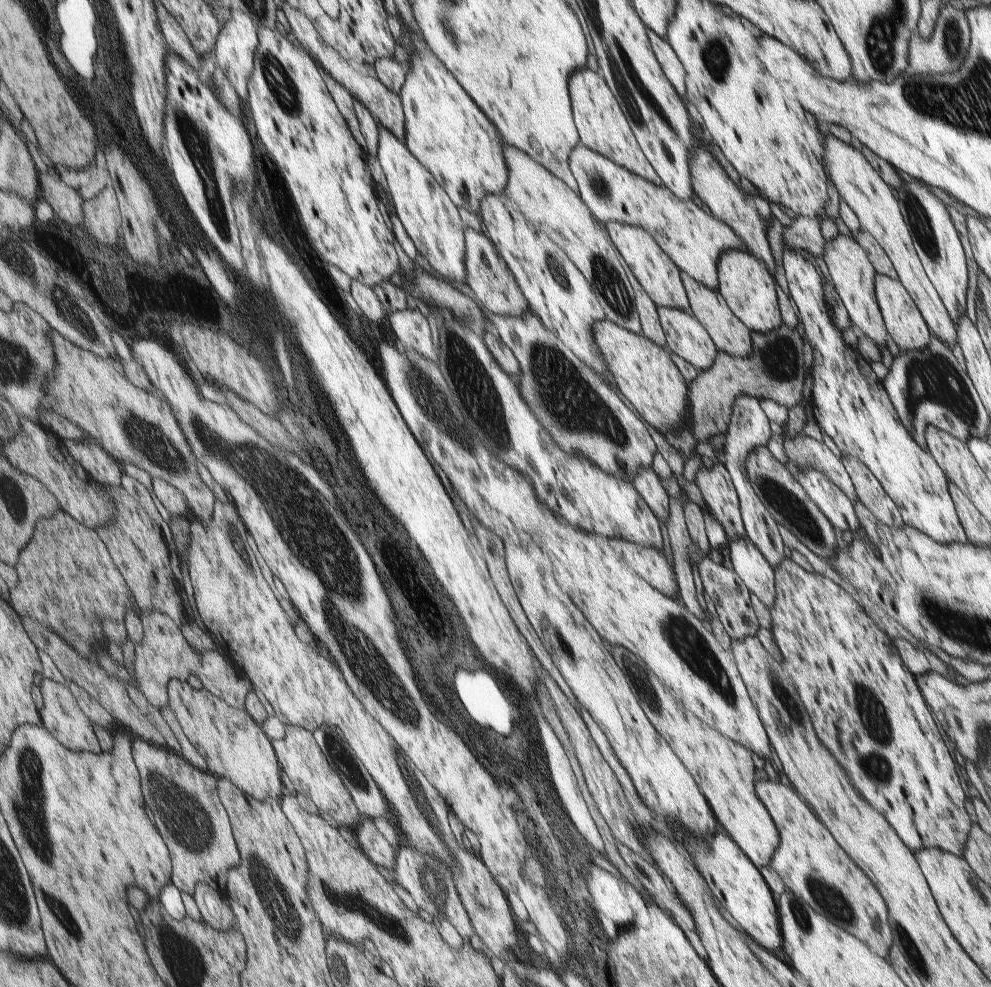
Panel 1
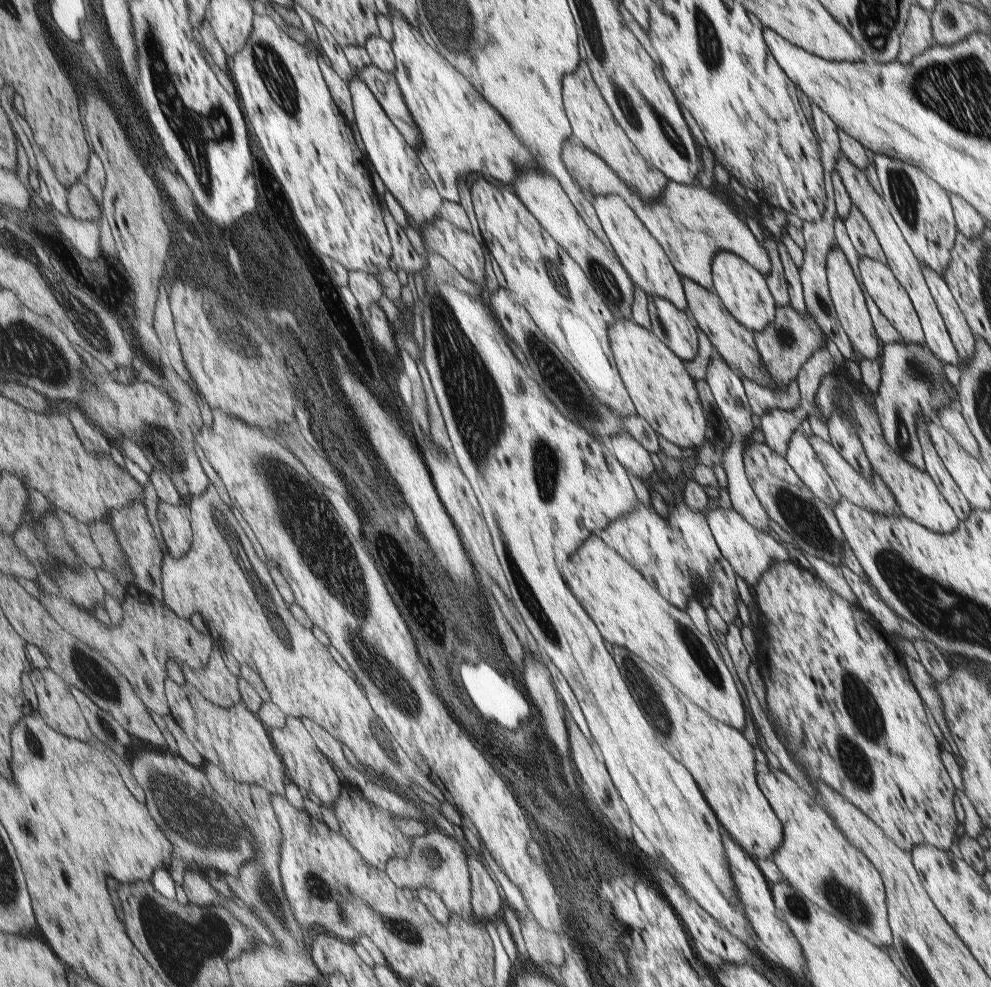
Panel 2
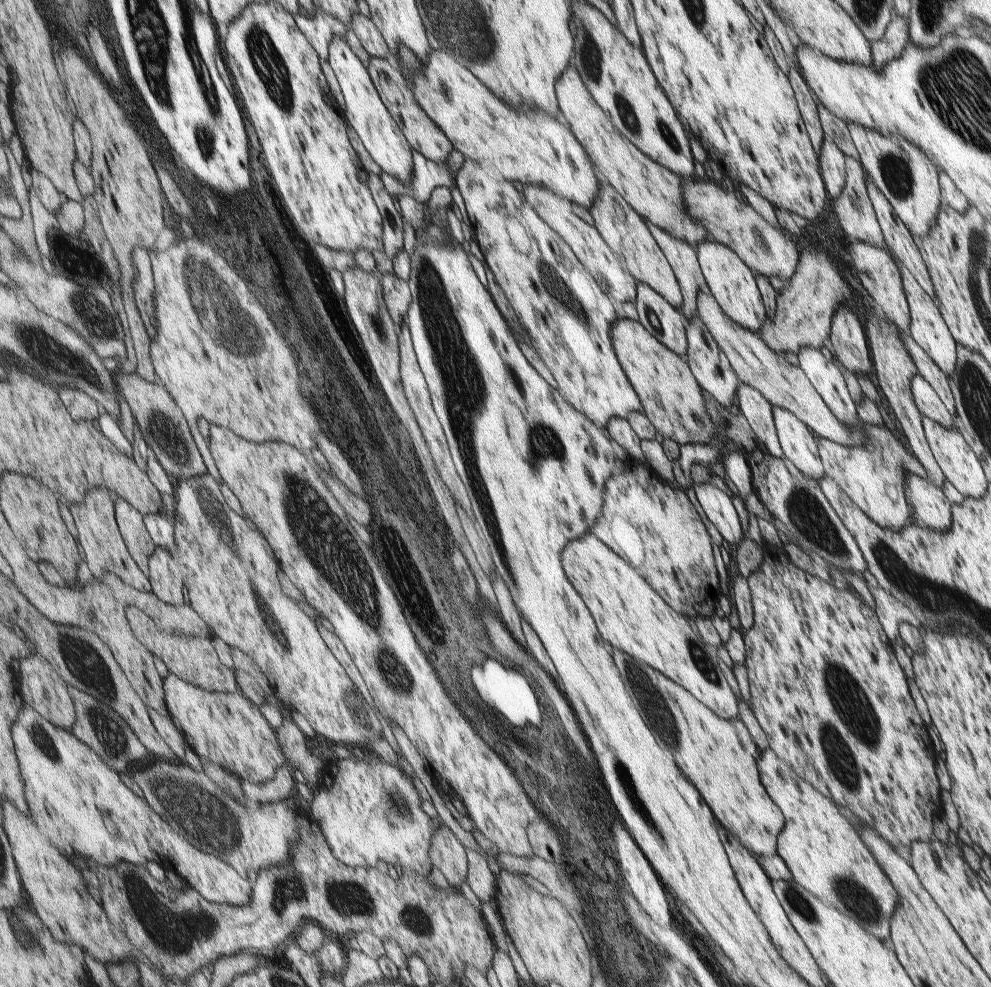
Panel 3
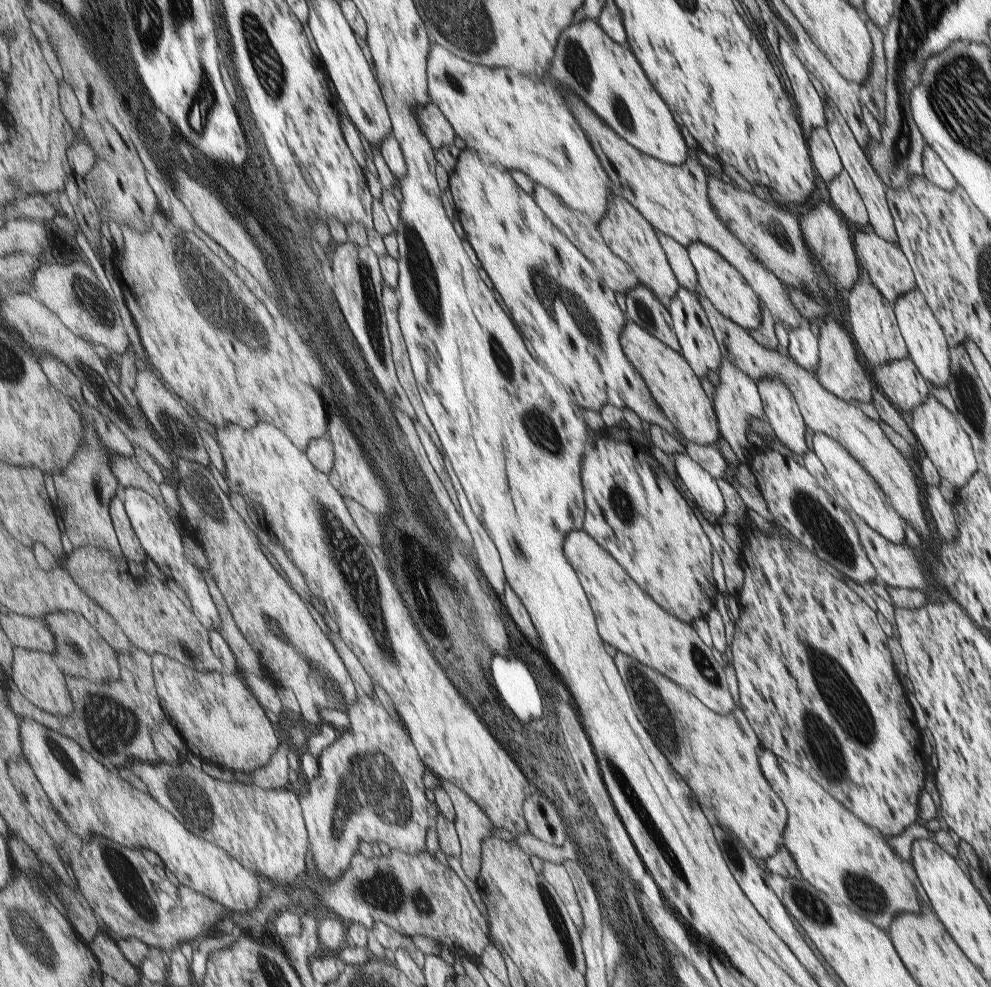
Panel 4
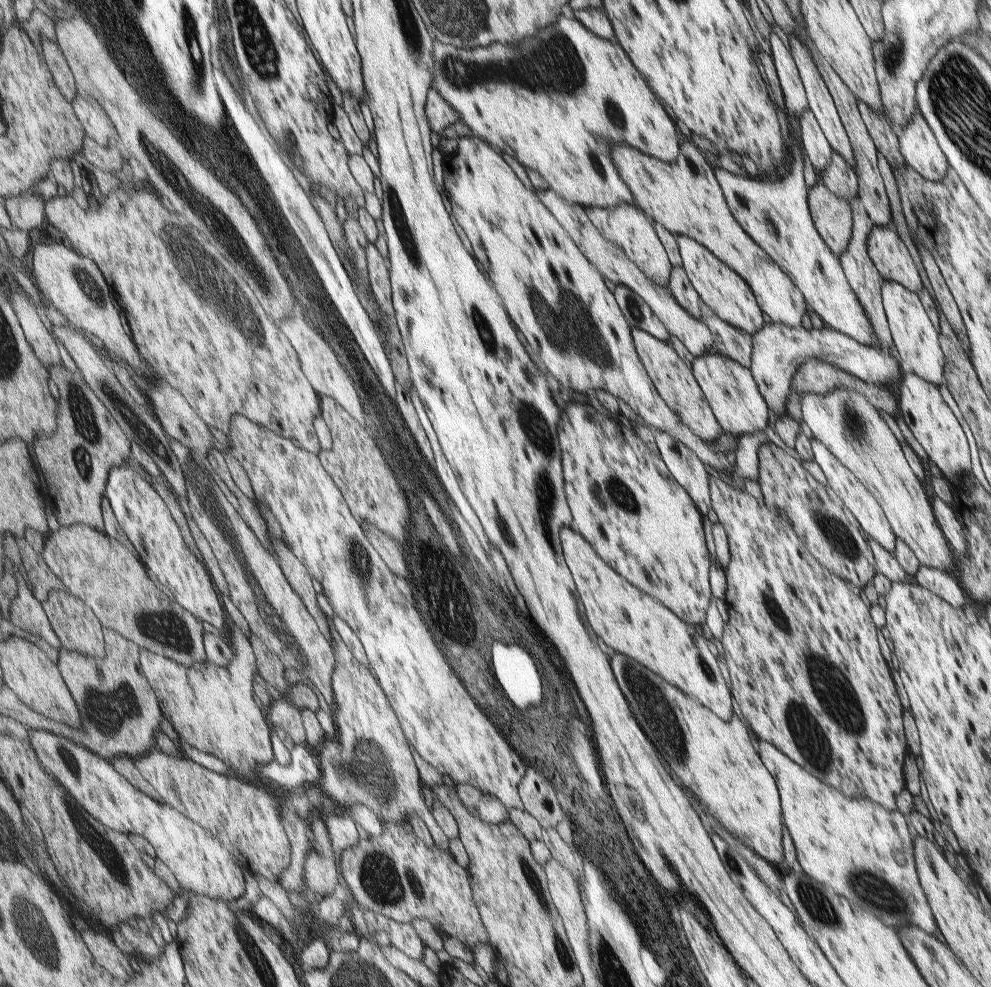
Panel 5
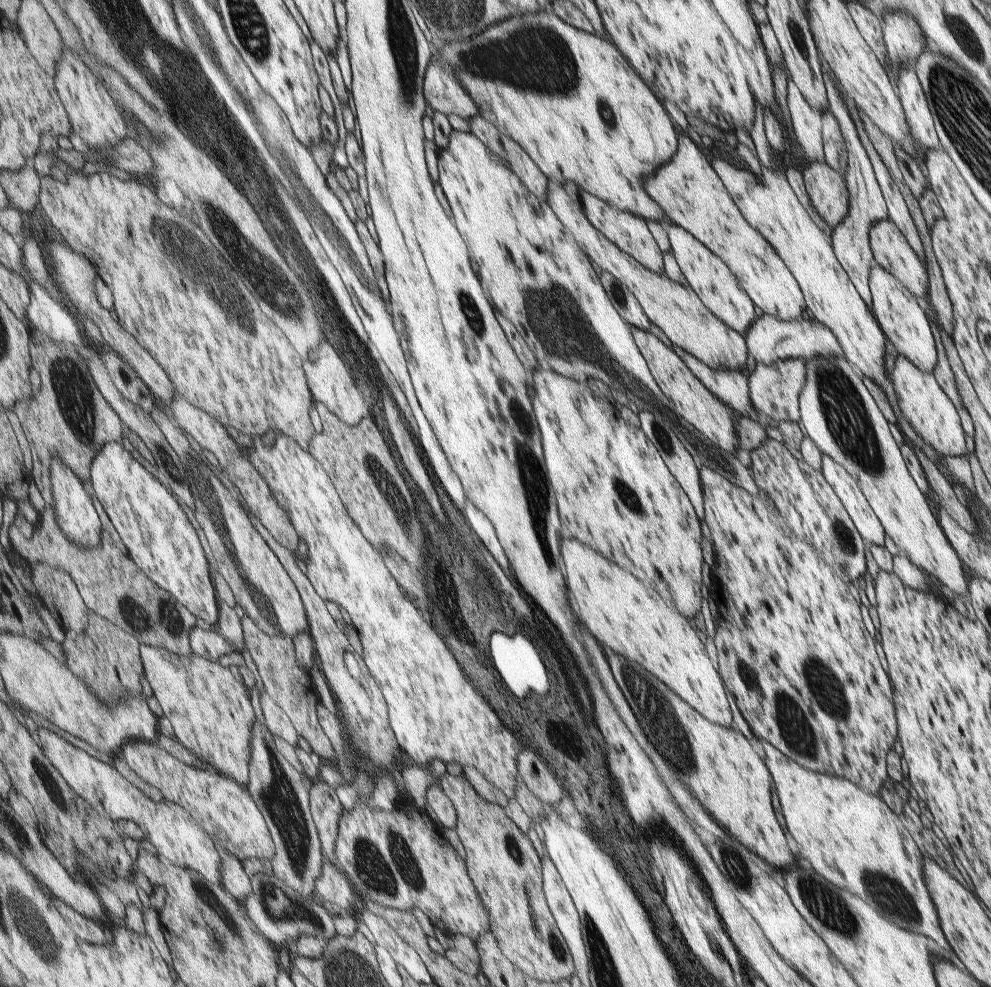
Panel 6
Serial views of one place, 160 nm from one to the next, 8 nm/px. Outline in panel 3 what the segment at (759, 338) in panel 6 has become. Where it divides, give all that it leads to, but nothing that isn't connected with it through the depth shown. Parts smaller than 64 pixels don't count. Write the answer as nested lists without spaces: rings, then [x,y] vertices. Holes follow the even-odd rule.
[[[916,374],[912,378],[910,389],[915,406],[920,410],[923,417],[930,418],[938,425],[942,425],[943,428],[954,428],[952,414],[945,408],[933,388],[925,382],[923,377]],[[772,406],[772,419],[781,456],[788,458],[806,477],[818,481],[824,477],[816,447],[817,439],[788,410]]]

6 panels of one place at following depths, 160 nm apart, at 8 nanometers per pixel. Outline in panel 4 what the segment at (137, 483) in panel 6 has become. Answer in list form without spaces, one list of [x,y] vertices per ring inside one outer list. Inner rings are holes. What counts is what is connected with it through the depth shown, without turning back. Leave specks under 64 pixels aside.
[[[129,487],[128,489],[121,489],[120,495],[122,496],[126,509],[134,526],[135,532],[148,552],[149,558],[155,561],[160,569],[170,576],[187,594],[189,601],[192,604],[192,610],[196,617],[205,625],[207,630],[217,630],[221,626],[221,614],[209,594],[207,582],[203,578],[201,570],[197,570],[193,564],[189,564],[187,556],[185,556],[185,548],[183,548],[183,540],[181,534],[173,522],[173,518],[169,516],[167,508],[163,508],[153,496],[148,492],[141,489]]]

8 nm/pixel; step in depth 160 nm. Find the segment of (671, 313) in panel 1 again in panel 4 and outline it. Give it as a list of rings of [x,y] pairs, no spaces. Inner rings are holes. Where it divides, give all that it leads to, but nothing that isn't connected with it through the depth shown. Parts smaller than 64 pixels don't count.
[[[639,283],[624,295],[626,303],[625,320],[630,320],[646,329],[669,348],[679,350],[680,346],[671,326],[670,312],[665,301],[656,297],[645,285]]]

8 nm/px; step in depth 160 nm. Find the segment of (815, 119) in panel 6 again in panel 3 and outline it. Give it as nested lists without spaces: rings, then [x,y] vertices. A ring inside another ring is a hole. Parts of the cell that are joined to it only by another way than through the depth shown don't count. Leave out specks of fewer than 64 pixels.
[[[824,140],[820,148],[820,167],[827,192],[835,200],[841,194],[846,175],[845,159],[831,140]]]

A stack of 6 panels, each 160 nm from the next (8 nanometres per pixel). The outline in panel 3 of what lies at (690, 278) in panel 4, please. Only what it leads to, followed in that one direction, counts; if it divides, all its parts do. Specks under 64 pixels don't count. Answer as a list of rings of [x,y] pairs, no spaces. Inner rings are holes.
[[[646,222],[646,227],[665,255],[678,281],[682,293],[679,312],[684,322],[691,321],[696,316],[698,292],[710,292],[697,260],[697,248],[675,236],[669,236],[665,229],[659,228],[659,225],[653,226],[650,222]]]

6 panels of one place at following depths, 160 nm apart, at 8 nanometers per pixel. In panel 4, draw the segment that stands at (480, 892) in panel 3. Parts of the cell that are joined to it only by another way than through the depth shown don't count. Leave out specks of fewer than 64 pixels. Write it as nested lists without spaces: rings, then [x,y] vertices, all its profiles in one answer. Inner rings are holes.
[[[441,781],[441,788],[447,793],[453,805],[454,827],[460,844],[459,862],[466,876],[475,882],[480,871],[480,848],[483,838],[490,837],[489,819],[479,807],[454,784]]]

